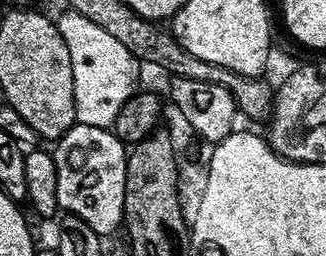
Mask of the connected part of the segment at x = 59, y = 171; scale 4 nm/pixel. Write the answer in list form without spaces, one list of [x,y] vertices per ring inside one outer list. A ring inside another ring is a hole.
[[[75,123],[52,148],[56,162],[56,198],[63,213],[78,216],[101,238],[123,227],[127,145],[110,128]]]

